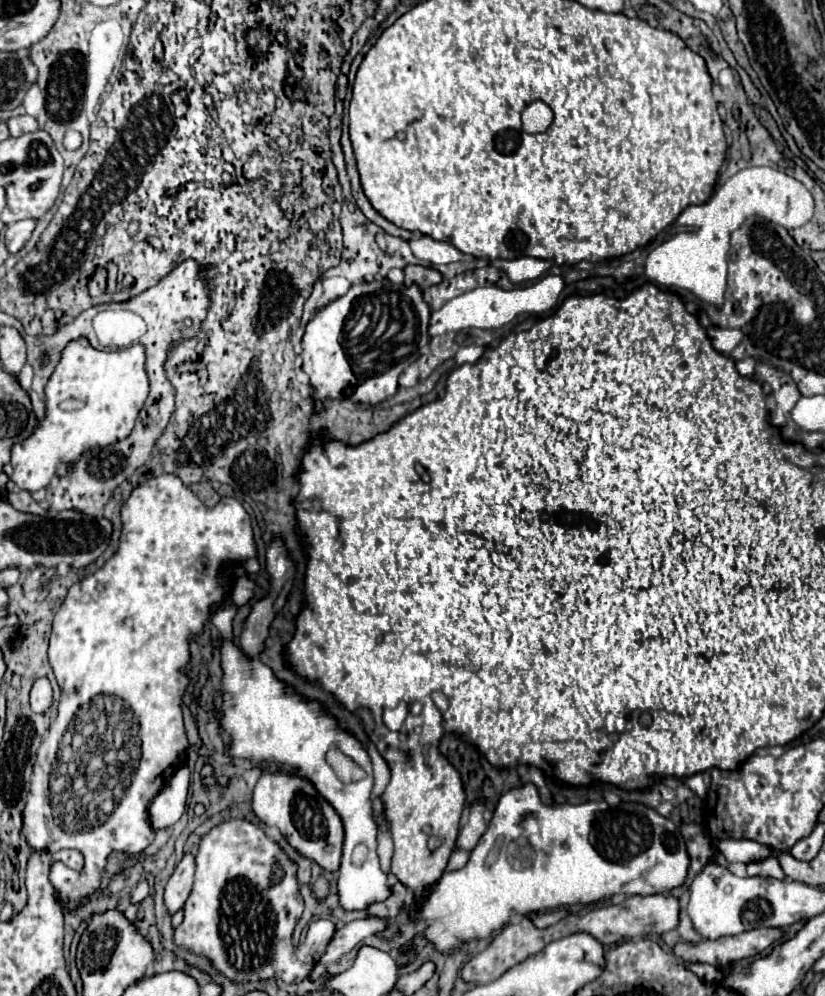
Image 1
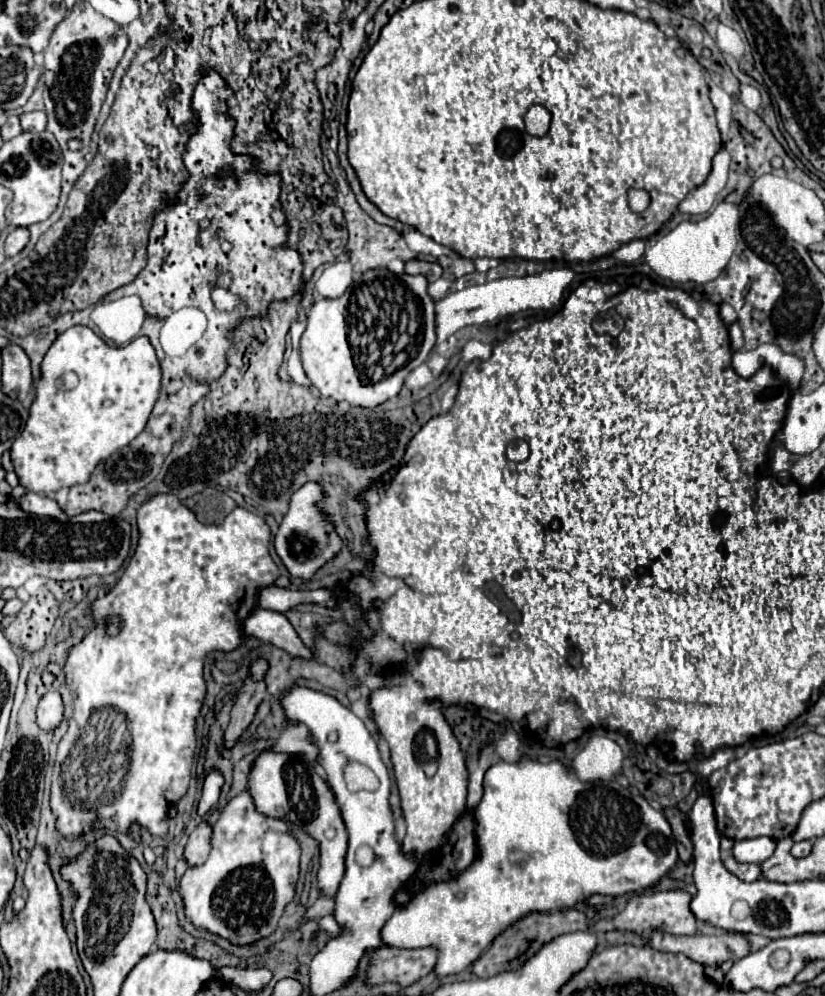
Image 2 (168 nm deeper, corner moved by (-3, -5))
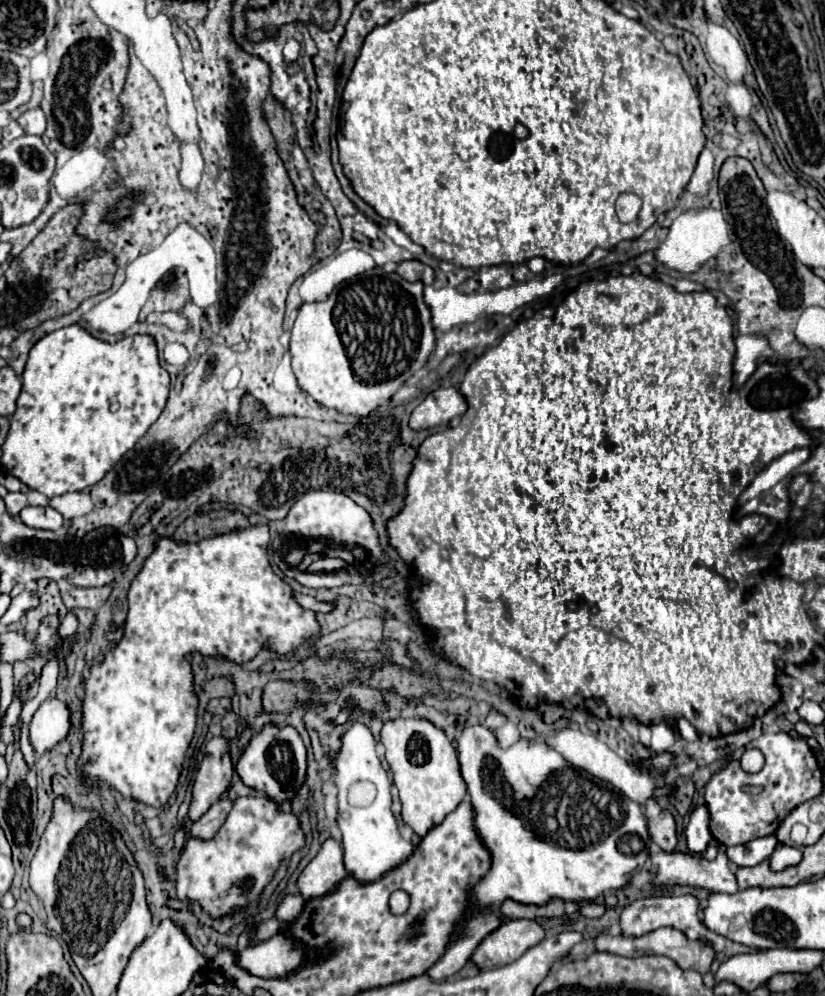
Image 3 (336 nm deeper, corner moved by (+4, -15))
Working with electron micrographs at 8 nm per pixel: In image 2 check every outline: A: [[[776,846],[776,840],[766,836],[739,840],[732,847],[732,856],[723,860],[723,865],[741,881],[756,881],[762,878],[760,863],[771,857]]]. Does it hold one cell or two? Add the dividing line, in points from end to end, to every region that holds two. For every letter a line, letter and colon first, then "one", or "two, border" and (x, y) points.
A: two, border (731, 856), (740, 862), (755, 862), (759, 864)

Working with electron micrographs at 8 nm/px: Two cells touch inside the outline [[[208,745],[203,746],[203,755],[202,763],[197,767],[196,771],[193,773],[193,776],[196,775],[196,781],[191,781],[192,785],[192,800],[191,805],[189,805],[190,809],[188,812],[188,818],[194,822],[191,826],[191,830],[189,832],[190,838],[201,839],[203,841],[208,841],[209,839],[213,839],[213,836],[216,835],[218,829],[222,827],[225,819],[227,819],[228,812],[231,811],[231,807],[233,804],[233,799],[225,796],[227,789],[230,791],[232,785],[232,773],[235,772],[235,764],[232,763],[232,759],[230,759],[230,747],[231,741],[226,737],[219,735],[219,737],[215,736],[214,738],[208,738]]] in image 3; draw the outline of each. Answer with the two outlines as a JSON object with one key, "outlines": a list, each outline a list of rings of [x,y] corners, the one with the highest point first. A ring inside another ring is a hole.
{"outlines":[[[[222,735],[207,741],[210,743],[202,747],[202,763],[193,773],[196,781],[191,781],[192,800],[187,816],[192,822],[200,819],[213,803],[225,797],[224,791],[230,791],[232,773],[235,772],[235,764],[230,759],[231,741]]],[[[225,796],[213,803],[210,809],[194,822],[189,832],[190,838],[203,841],[213,839],[213,836],[216,835],[218,829],[222,827],[225,819],[227,819],[228,812],[231,811],[233,799],[229,798],[228,801],[227,797]]]]}

